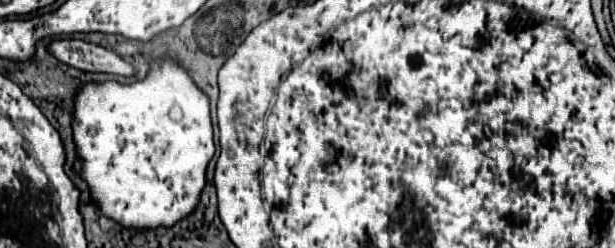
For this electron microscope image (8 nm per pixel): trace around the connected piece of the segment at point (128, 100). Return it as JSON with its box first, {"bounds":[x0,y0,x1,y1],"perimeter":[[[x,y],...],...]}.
{"bounds":[74,59,214,227],"perimeter":[[[172,59],[156,61],[144,81],[130,85],[116,81],[86,83],[76,95],[74,141],[84,161],[82,177],[86,177],[104,215],[124,227],[170,227],[194,211],[206,185],[206,165],[214,155],[208,97]]]}

